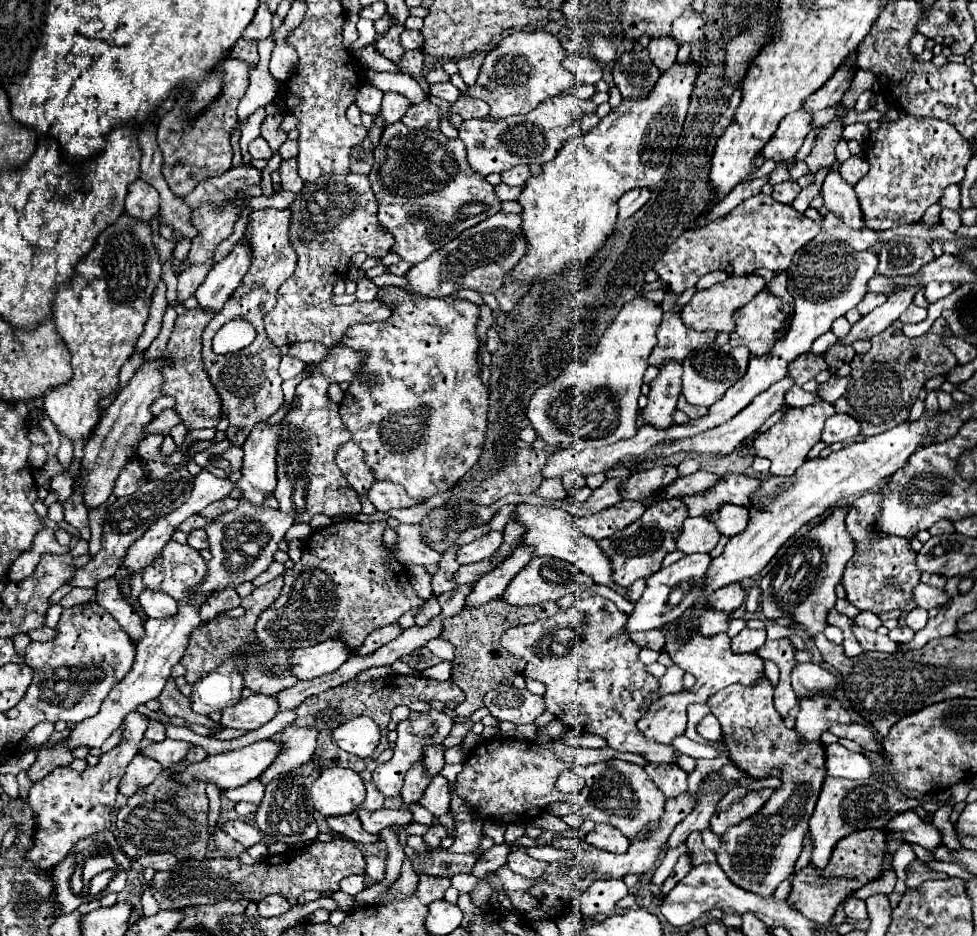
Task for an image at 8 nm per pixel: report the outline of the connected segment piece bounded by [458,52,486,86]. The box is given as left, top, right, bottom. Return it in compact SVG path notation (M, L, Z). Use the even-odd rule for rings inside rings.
M484 52L484 54L474 54L474 56L468 56L468 58L458 60L458 68L460 68L460 74L462 74L466 86L472 86L472 84L476 82L484 56L486 56L486 52Z

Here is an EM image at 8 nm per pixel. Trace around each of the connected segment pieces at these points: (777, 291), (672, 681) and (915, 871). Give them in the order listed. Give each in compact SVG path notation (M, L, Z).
M780 272L780 274L776 274L776 278L768 284L768 290L774 294L774 296L780 296L782 300L788 300L788 302L792 302L792 296L788 296L788 290L786 290L786 284L784 284L784 272Z
M670 666L668 670L666 670L666 674L658 680L658 688L654 690L654 694L652 694L652 698L648 700L648 702L656 702L660 696L664 696L664 694L674 694L674 692L682 692L684 690L684 686L682 686L682 676L684 676L684 670L680 668L680 666Z
M912 860L912 864L908 864L908 868L906 868L906 888L908 890L914 890L914 888L918 888L922 882L926 882L926 880L944 880L944 878L948 878L946 874L942 874L942 872L934 872L928 864L924 864L924 862L920 862L920 860Z

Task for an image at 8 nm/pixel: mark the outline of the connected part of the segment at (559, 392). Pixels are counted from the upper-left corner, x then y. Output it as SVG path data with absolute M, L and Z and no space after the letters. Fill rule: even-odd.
M640 296L634 298L620 310L586 362L570 364L554 382L540 386L532 394L526 416L548 446L564 450L570 446L586 446L590 442L612 444L632 438L638 432L642 376L648 368L648 356L656 346L660 320L662 312L656 308L656 302L648 302Z

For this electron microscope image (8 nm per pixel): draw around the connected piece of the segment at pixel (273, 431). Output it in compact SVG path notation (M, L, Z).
M260 422L244 444L242 478L236 484L252 504L262 504L264 496L276 488L276 450L280 444L280 430L282 422Z

